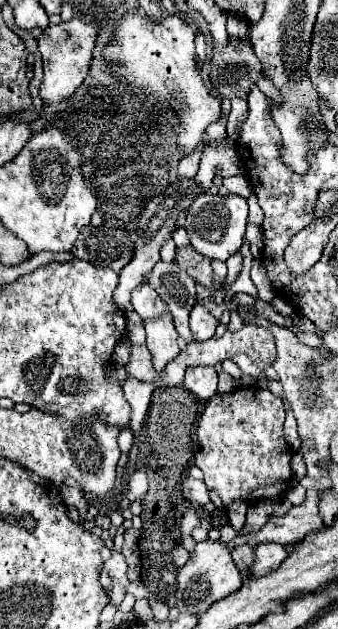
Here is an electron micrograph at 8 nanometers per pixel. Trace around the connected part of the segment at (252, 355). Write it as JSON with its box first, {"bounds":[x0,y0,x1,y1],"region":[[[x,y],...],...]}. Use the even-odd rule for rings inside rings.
{"bounds":[156,323,276,387],"region":[[[246,323],[240,331],[234,331],[234,333],[226,331],[218,339],[212,337],[210,341],[202,341],[202,343],[188,343],[186,349],[170,365],[166,365],[166,371],[156,381],[156,387],[158,385],[178,385],[178,383],[182,383],[184,371],[188,367],[194,367],[194,365],[216,365],[216,363],[220,363],[224,359],[232,359],[242,369],[242,373],[252,375],[256,379],[264,379],[266,377],[264,369],[272,365],[274,355],[276,355],[274,335],[266,327],[260,327],[260,325],[254,325],[254,323]]]}

